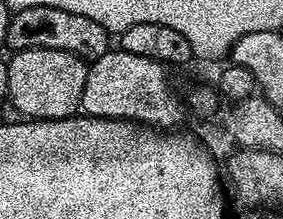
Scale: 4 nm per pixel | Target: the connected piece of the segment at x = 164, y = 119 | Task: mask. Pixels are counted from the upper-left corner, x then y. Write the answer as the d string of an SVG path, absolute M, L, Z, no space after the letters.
M119 48L109 49L88 66L80 110L90 118L121 118L157 130L171 131L179 127L176 125L183 120L186 106L172 95L168 74L162 63L146 60L146 56L134 56Z

